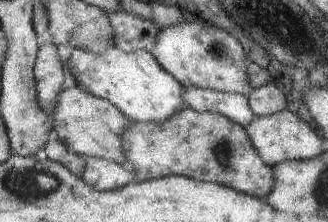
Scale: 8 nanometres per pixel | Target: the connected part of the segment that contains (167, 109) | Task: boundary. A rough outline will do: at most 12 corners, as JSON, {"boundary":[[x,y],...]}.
{"boundary":[[72,50],[67,78],[134,123],[162,124],[185,87],[151,52]]}

